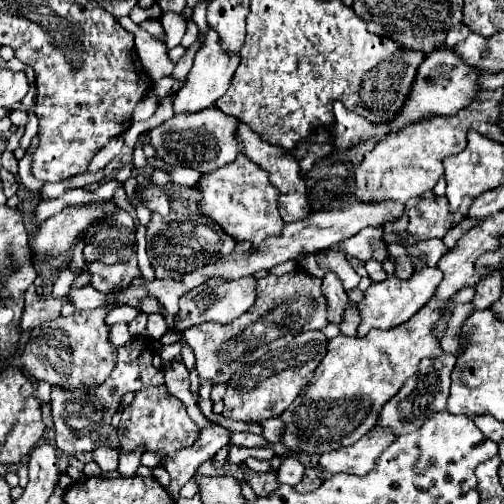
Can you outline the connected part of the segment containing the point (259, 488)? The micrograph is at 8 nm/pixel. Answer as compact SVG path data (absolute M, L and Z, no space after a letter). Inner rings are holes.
M242 463L242 469L244 469L244 479L246 479L246 483L254 489L254 493L256 493L258 497L268 497L270 493L274 493L274 491L278 489L276 473L258 473L258 471L248 469L244 463Z

